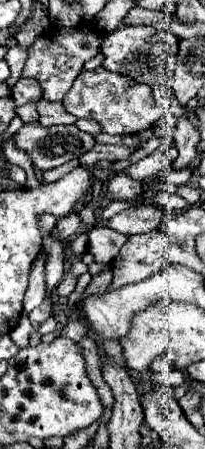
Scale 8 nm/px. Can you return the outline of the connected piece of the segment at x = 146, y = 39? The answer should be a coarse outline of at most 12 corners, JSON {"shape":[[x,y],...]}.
{"shape":[[121,26],[101,44],[103,68],[151,86],[181,120],[167,86],[179,38],[153,26]]}

